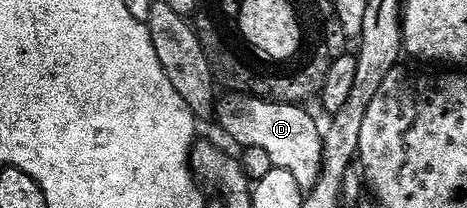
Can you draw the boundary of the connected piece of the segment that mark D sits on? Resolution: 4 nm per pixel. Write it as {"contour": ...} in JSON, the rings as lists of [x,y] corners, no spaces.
{"contour":[[[227,91],[226,97],[216,104],[216,121],[238,143],[238,146],[260,146],[272,158],[275,168],[289,168],[296,182],[304,190],[314,186],[322,165],[323,129],[297,104],[281,104],[271,100],[261,100],[245,92]]]}

